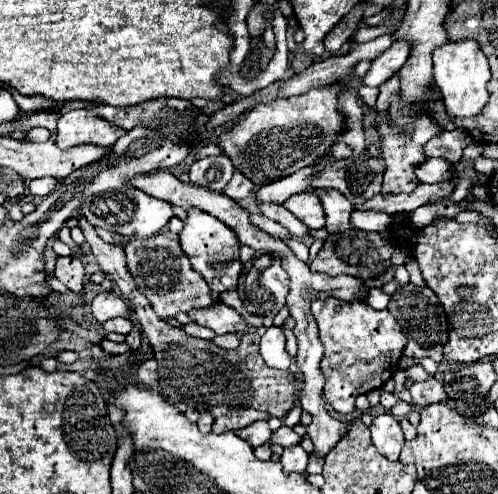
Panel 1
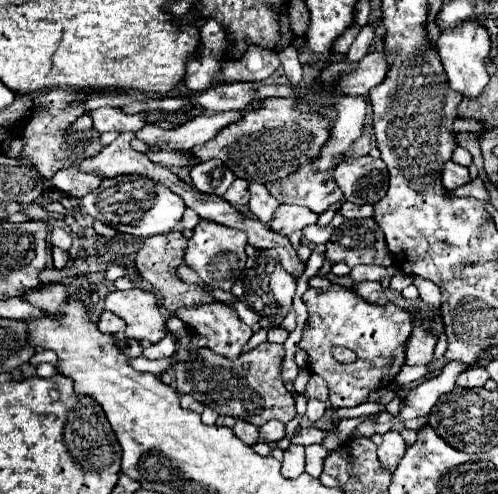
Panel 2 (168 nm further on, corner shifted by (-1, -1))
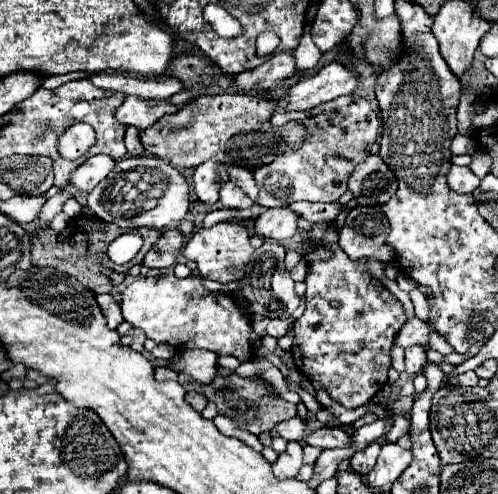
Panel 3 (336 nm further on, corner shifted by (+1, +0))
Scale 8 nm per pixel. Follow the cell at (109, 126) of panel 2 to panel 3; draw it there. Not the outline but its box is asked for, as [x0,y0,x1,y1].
[115,95,177,131]

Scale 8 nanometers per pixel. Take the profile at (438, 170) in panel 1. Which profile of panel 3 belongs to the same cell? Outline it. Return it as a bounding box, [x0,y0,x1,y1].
[447,165,479,193]

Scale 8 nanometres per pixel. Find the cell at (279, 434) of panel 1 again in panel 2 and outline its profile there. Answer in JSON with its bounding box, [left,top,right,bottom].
[291,428,325,446]

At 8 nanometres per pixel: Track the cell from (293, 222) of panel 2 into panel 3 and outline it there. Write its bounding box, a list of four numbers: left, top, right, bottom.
[255,207,299,241]

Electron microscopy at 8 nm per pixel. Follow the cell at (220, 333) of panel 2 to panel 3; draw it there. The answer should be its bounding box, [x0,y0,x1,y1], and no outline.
[121,275,251,361]

